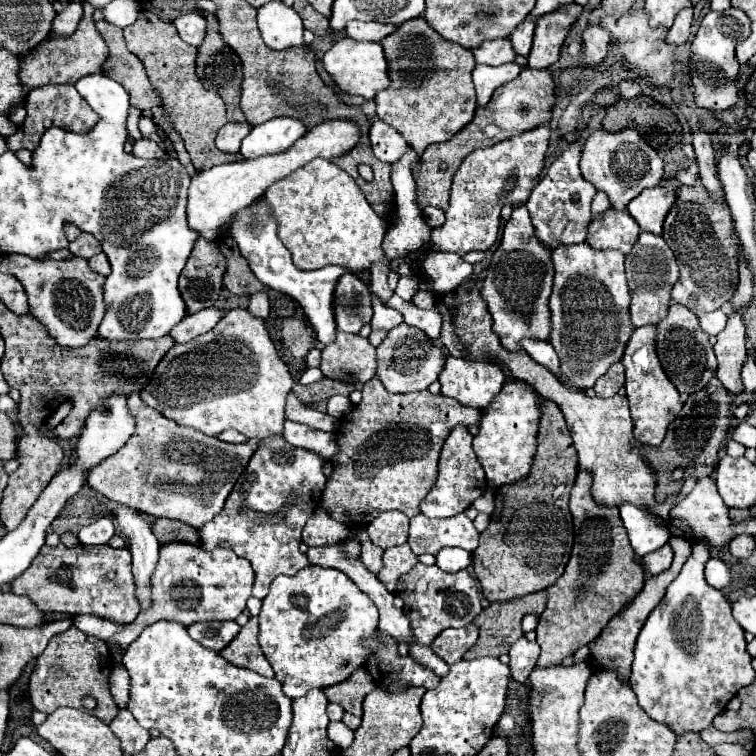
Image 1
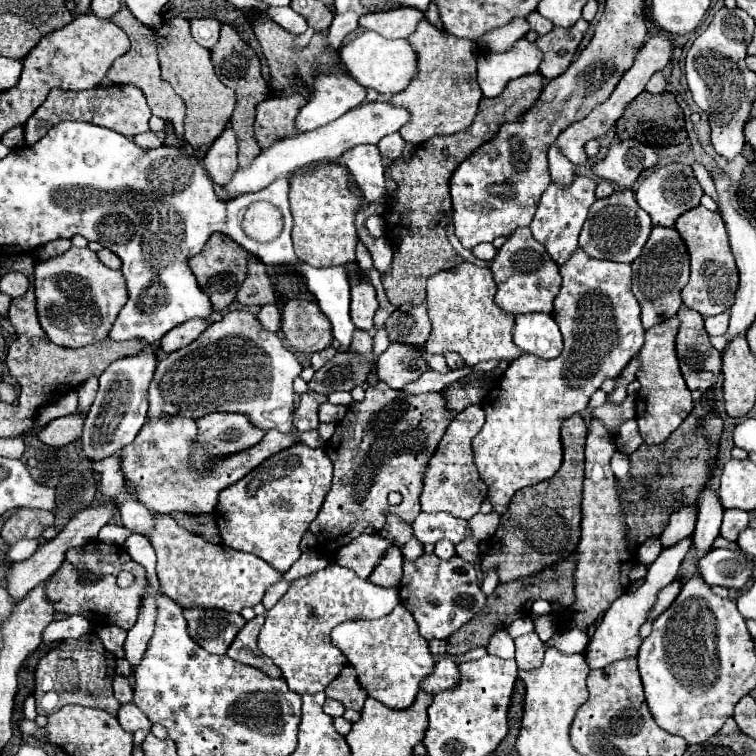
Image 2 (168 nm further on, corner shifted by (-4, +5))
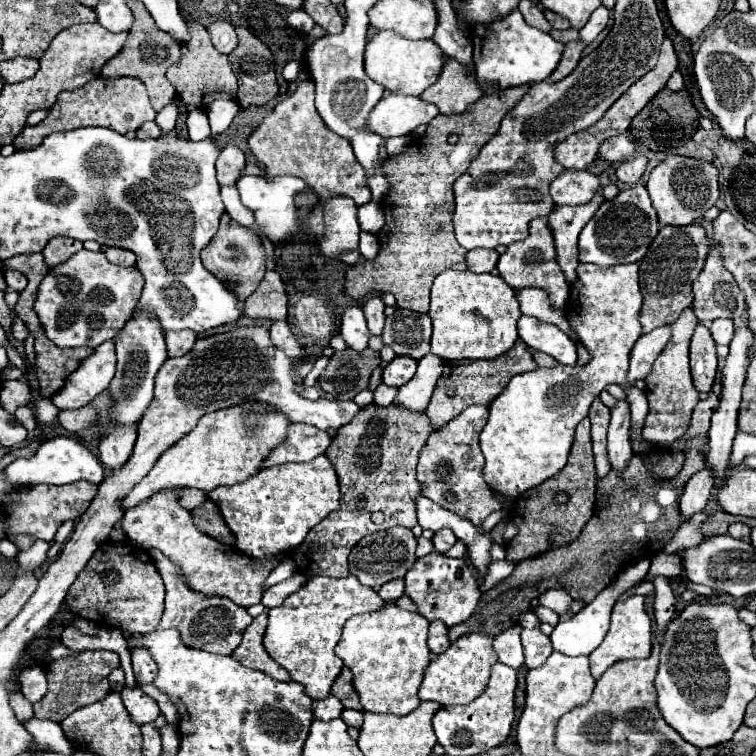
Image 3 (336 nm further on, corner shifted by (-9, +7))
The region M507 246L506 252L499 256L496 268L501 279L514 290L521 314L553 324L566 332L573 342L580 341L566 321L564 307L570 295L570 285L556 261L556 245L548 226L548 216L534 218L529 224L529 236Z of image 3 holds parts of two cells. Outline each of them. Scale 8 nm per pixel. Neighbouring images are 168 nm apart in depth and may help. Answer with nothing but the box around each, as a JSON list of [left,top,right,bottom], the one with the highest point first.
[[496,216,570,309],[514,287,580,342]]

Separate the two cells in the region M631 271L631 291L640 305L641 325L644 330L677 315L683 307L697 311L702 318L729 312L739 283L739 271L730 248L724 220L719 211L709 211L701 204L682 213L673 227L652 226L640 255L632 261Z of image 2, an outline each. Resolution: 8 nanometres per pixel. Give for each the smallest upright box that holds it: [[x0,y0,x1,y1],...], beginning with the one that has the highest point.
[[673,204,738,318],[631,226,689,330]]

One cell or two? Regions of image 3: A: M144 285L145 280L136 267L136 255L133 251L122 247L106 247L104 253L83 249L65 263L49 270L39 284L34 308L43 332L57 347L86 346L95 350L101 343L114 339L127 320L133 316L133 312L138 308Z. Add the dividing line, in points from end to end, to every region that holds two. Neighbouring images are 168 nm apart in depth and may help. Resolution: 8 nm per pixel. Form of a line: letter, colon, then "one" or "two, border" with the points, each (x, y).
A: two, border (104, 253), (104, 256), (115, 264), (135, 266)

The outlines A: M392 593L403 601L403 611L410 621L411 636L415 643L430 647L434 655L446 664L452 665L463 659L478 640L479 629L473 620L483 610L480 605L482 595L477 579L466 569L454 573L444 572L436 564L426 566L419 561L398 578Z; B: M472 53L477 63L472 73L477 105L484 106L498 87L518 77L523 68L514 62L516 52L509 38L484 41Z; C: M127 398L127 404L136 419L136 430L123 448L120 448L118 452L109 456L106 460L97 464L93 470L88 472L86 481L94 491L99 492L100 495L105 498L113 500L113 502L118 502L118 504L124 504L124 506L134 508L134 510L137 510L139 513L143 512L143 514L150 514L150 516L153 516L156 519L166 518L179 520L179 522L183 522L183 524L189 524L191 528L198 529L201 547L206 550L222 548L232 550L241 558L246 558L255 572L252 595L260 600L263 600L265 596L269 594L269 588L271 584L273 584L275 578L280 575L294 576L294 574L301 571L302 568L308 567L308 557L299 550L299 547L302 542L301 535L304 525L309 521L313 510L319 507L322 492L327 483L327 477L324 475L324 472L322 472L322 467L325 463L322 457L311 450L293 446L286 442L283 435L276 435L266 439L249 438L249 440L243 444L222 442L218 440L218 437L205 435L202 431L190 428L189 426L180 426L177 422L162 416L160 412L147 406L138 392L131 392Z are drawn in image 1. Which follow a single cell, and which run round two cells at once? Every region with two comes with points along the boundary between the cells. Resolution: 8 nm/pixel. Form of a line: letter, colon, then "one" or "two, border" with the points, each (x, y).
A: two, border (472, 623), (467, 623), (462, 627), (447, 627), (432, 641), (430, 646)
B: two, border (513, 61), (510, 60), (499, 65), (477, 64)
C: two, border (261, 439), (249, 462), (237, 477), (221, 509), (212, 519), (198, 529)

